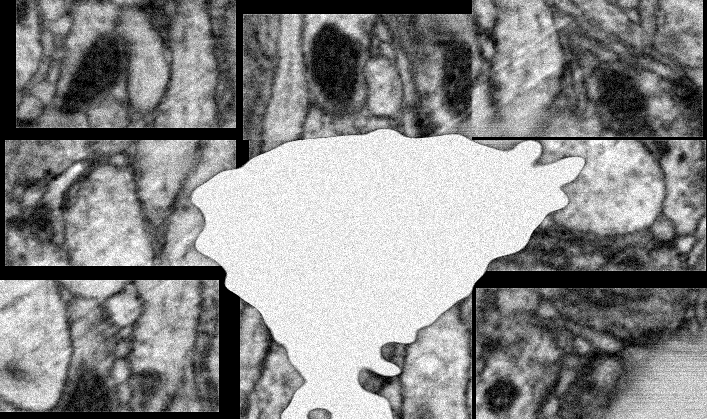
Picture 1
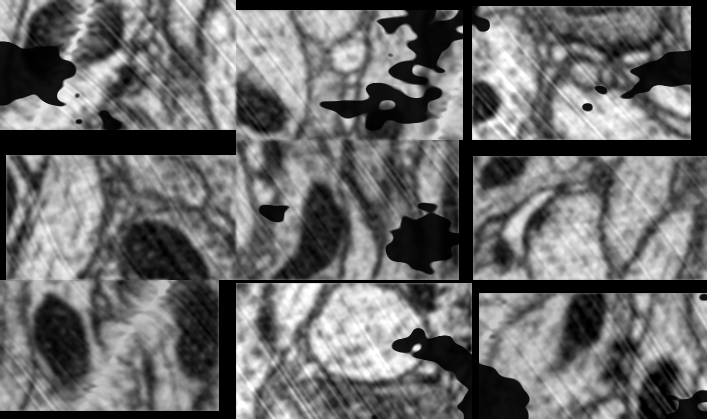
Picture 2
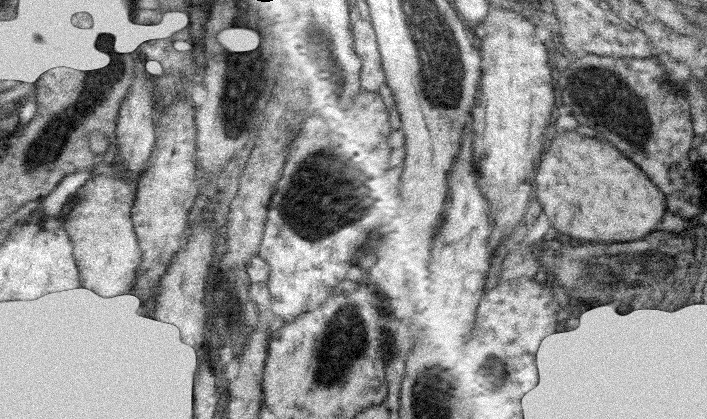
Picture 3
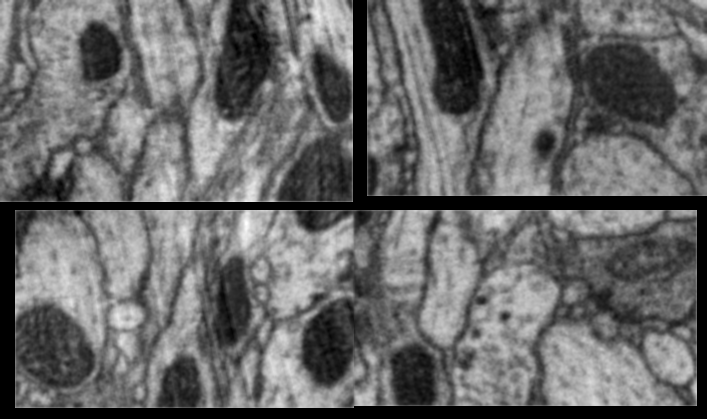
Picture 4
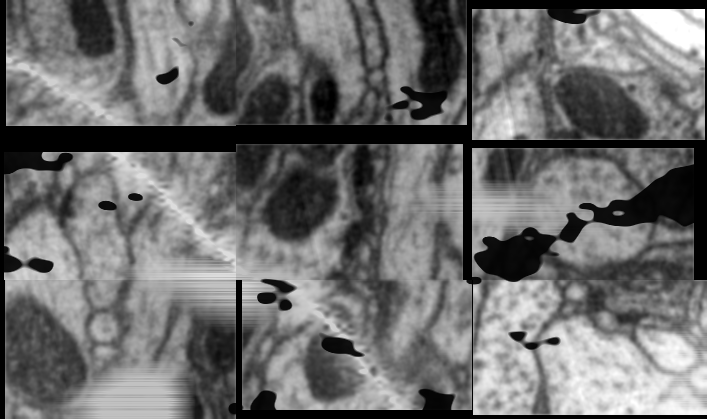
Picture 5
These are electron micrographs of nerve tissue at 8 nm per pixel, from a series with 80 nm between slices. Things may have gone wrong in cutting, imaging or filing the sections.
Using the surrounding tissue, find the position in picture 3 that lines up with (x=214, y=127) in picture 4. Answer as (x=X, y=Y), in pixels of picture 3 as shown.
(x=213, y=150)

